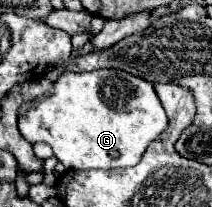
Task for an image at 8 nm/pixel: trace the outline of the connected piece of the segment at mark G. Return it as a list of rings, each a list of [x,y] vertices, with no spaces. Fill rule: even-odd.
[[[94,69],[90,73],[64,71],[50,93],[20,109],[18,127],[26,141],[48,143],[66,169],[120,169],[134,167],[142,159],[154,137],[168,127],[168,117],[150,81],[120,69]]]

